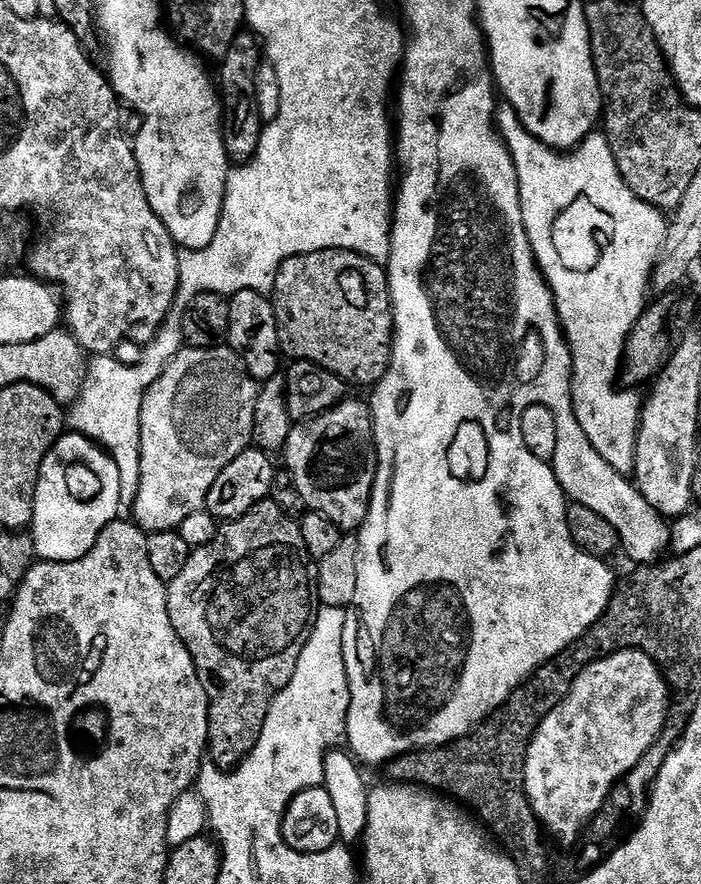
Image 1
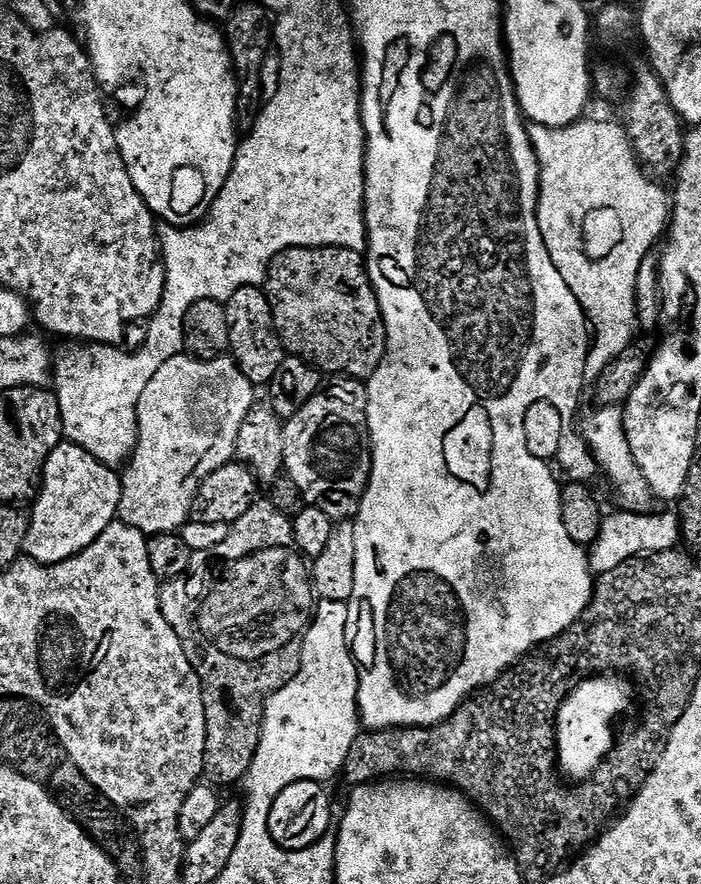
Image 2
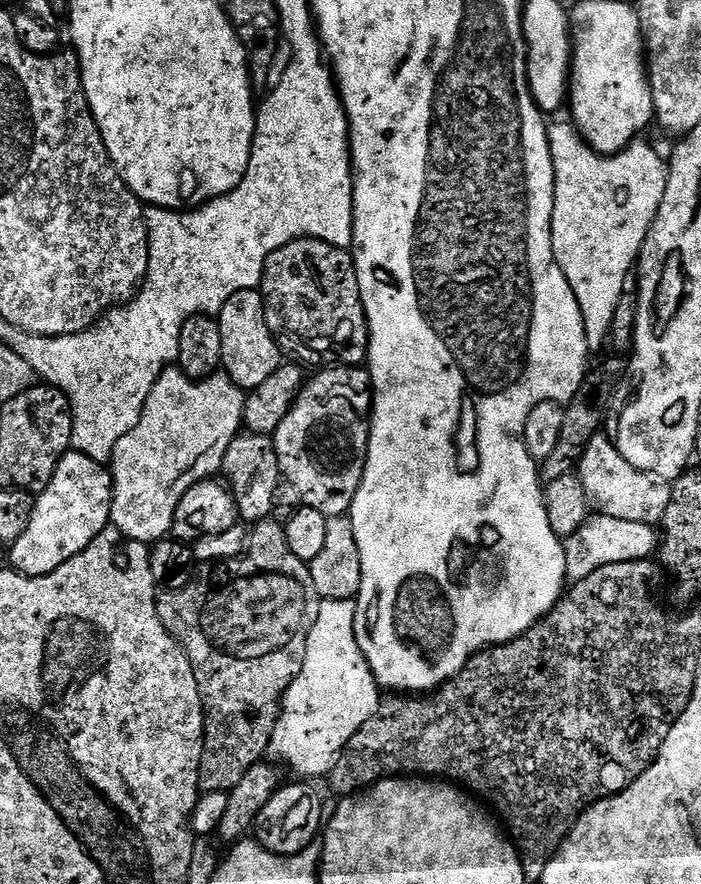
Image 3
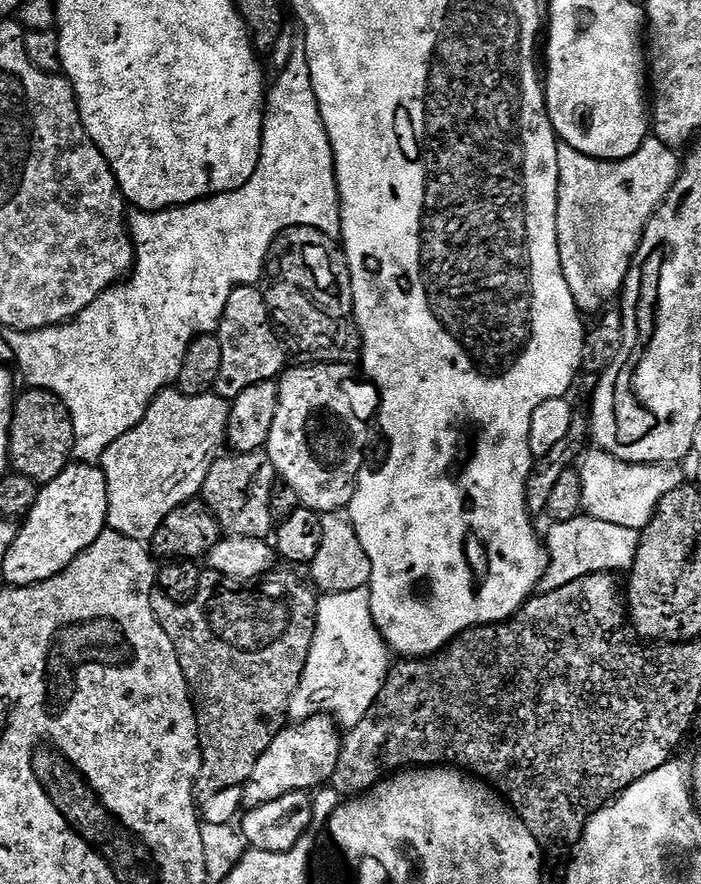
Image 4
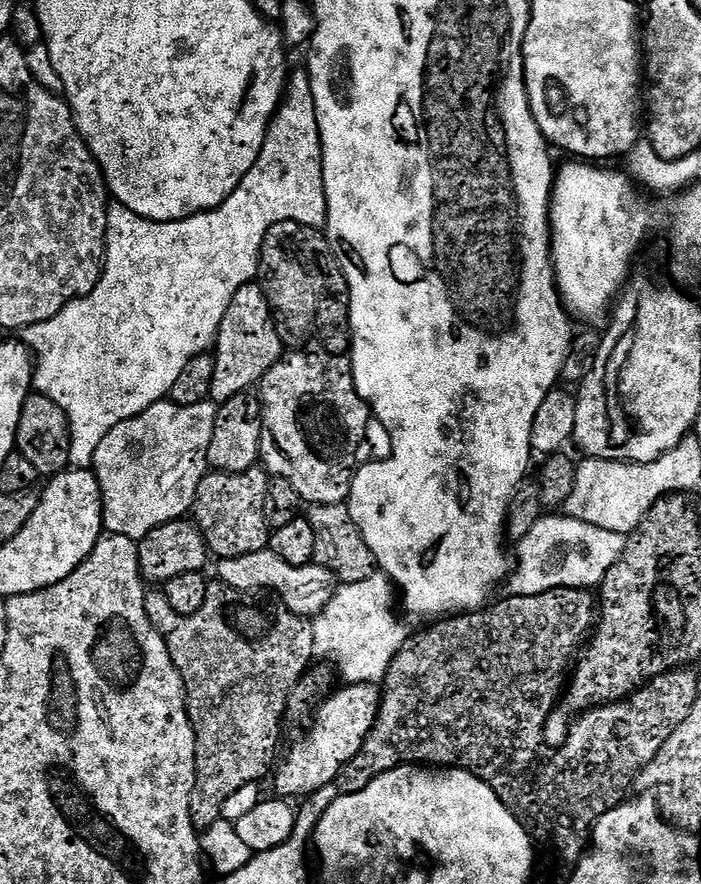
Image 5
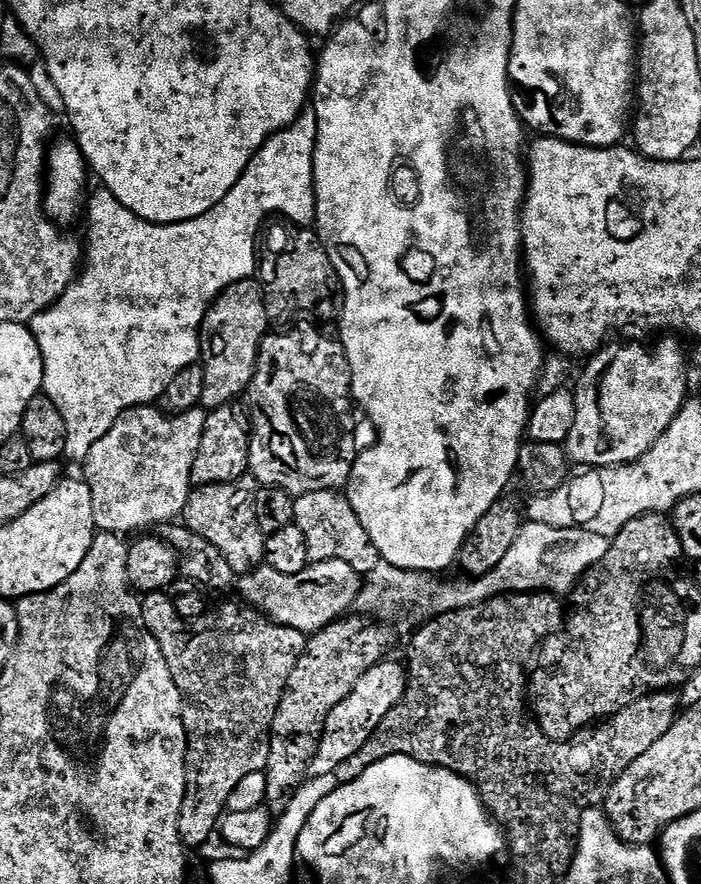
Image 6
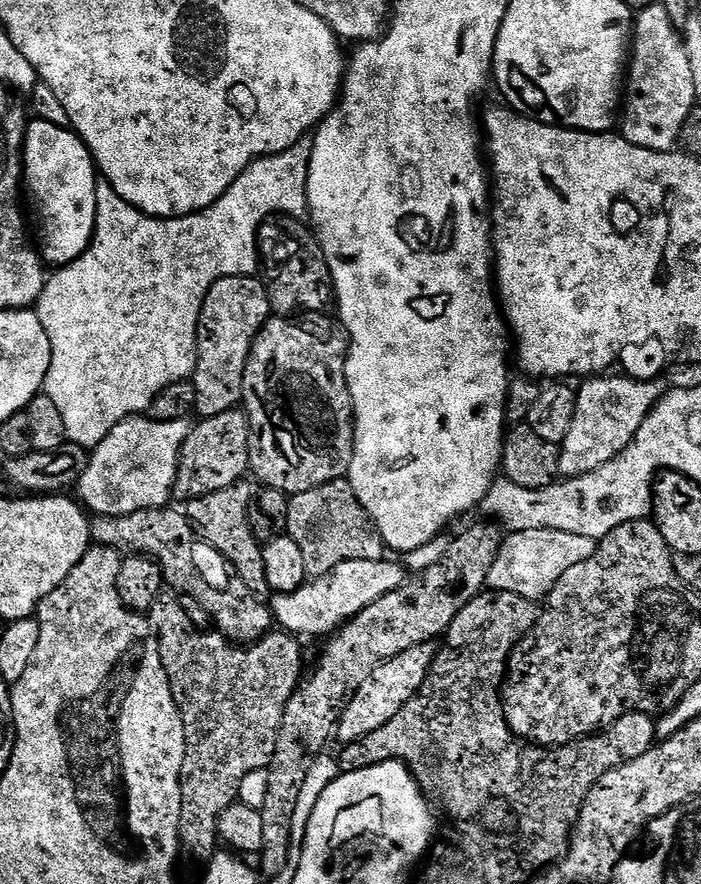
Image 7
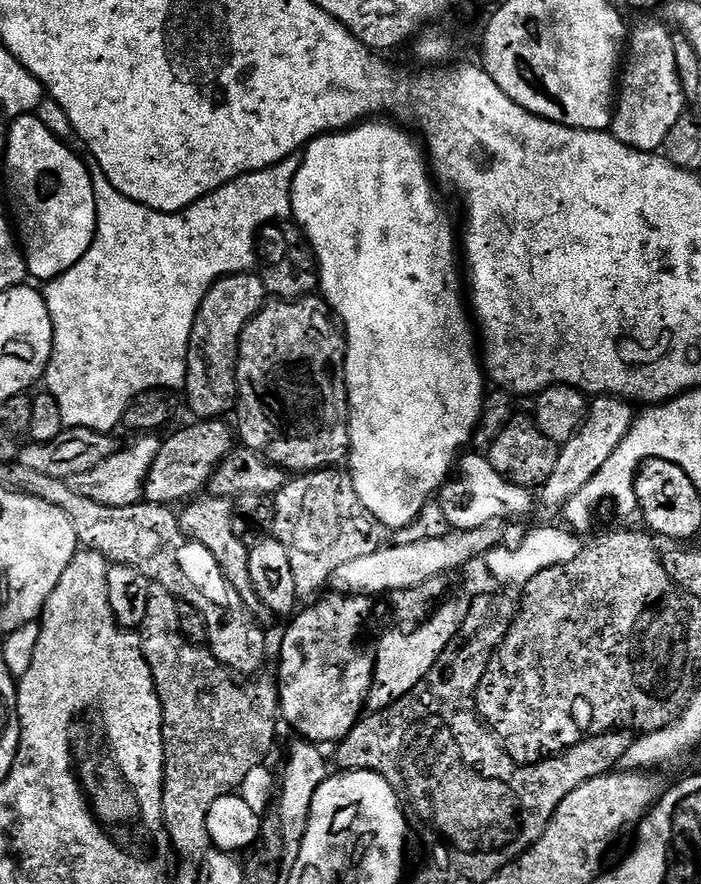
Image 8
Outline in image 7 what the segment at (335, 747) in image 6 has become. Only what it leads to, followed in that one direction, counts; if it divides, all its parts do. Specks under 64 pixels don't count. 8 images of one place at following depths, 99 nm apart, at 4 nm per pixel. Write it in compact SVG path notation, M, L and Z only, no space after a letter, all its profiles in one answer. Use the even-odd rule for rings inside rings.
M433 643L419 644L376 667L341 711L334 729L335 739L337 741L340 739L341 745L353 744L366 734L378 730L378 726L386 726L386 722L394 714L398 714L402 706L423 686L437 651Z

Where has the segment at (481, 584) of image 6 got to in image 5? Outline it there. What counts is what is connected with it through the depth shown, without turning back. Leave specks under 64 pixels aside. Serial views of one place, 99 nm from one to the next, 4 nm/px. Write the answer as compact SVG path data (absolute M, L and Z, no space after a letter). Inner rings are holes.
M544 514L540 521L518 542L520 548L514 552L514 567L506 581L506 588L513 596L537 596L546 594L555 588L595 589L604 581L606 574L622 558L626 537L614 530L602 530L598 526L590 526L590 522L578 522L578 518L570 518L563 514ZM378 570L362 582L340 584L328 605L312 620L316 656L333 660L345 685L383 681L390 662L410 639L407 626L392 613L392 592L394 596L392 581Z

